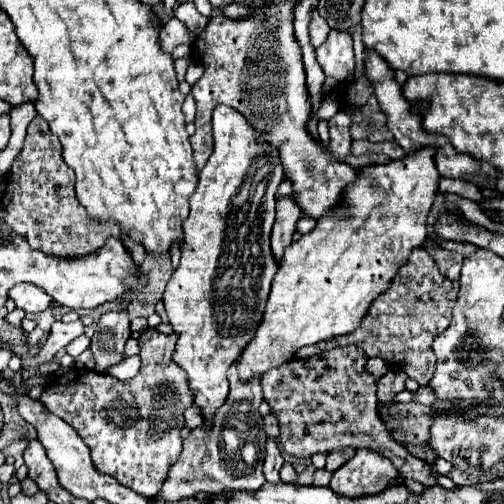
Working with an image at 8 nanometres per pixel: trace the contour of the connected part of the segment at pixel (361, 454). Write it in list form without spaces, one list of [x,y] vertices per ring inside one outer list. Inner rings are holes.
[[[360,447],[356,455],[334,473],[330,489],[348,497],[376,495],[382,493],[398,477],[400,473],[388,457]]]

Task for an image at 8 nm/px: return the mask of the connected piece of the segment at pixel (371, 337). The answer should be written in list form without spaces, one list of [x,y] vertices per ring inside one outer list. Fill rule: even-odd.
[[[416,247],[408,263],[400,267],[400,275],[396,275],[388,291],[380,295],[368,309],[366,319],[356,329],[356,345],[362,347],[368,357],[380,357],[398,369],[402,369],[408,361],[408,377],[418,385],[428,385],[436,367],[432,341],[448,327],[456,291],[456,281],[446,279],[438,271],[436,261],[426,253],[424,247]]]

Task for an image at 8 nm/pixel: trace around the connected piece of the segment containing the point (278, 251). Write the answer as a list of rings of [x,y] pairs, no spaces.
[[[292,197],[276,201],[276,223],[272,227],[272,253],[276,263],[280,263],[284,249],[292,243],[298,219],[300,219],[300,209],[292,201]]]

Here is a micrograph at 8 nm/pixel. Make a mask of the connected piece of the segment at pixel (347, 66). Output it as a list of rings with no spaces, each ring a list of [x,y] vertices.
[[[332,29],[328,39],[316,49],[316,57],[324,73],[334,77],[338,83],[348,83],[354,77],[352,35],[348,31]]]

